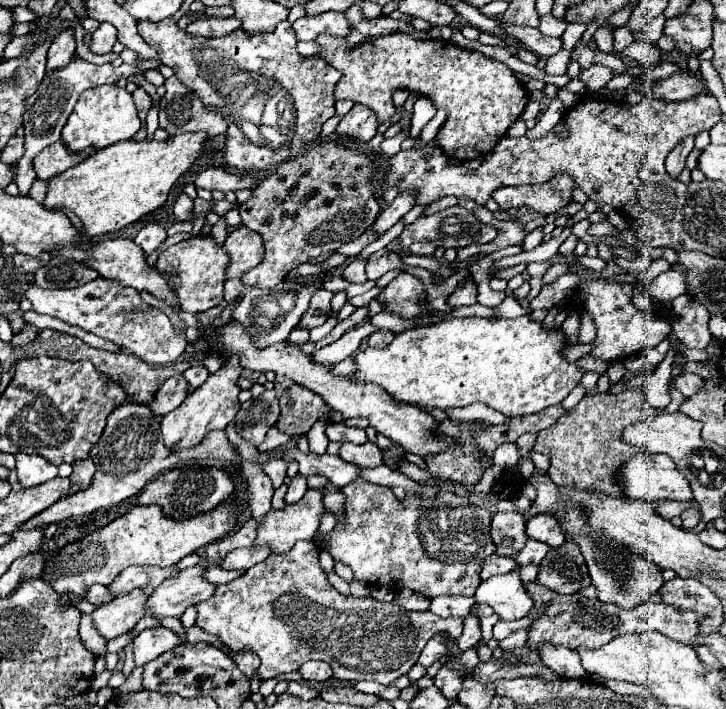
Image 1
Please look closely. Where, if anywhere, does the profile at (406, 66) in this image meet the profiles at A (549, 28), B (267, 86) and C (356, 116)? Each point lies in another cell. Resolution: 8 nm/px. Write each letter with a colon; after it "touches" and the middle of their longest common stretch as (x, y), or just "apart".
A: apart
B: touches (336, 69)
C: touches (371, 111)

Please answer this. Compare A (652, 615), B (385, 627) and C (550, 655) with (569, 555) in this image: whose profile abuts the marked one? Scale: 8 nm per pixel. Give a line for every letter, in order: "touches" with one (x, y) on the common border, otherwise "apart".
A: touches (554, 590)
B: apart
C: apart

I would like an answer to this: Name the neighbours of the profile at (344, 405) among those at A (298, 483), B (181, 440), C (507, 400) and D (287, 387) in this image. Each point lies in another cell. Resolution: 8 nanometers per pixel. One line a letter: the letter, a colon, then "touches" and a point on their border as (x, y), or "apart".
A: apart
B: touches (238, 357)
C: touches (383, 392)
D: touches (308, 389)

